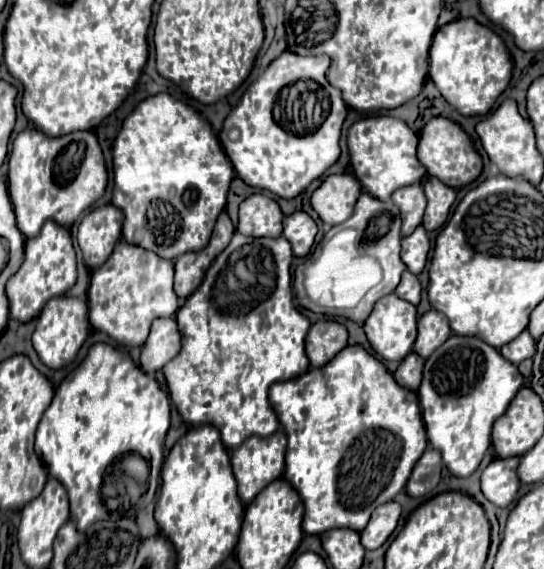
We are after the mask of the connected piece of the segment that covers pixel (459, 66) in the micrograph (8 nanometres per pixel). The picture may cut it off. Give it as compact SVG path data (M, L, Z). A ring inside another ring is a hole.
M474 18L454 20L434 34L430 48L430 80L436 84L444 100L462 116L488 114L496 98L504 92L512 78L512 56L502 38L484 28Z

